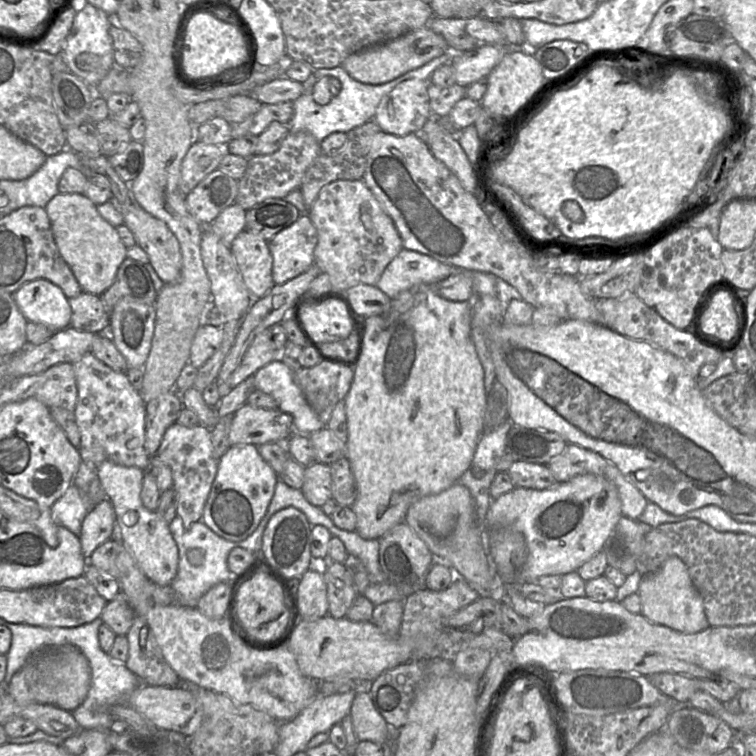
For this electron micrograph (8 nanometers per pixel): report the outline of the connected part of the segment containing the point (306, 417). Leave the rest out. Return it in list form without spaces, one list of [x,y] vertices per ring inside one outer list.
[[[275,358],[254,374],[255,389],[271,395],[277,408],[291,416],[294,432],[310,435],[324,427],[294,380],[294,372]]]

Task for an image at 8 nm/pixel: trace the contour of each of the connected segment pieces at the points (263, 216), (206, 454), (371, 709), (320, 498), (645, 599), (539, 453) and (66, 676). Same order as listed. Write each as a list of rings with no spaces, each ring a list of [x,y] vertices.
[[[267,199],[246,211],[245,229],[266,241],[293,224],[300,212],[284,199]]]
[[[175,422],[165,431],[156,456],[172,471],[173,488],[177,494],[177,515],[188,528],[201,520],[218,470],[219,458],[211,441],[211,430],[201,424],[185,427]]]
[[[358,691],[351,705],[350,716],[358,741],[383,744],[387,741],[388,723],[376,710],[369,692]]]
[[[313,462],[304,468],[304,483],[301,492],[311,505],[321,508],[332,499],[331,487],[330,465]]]
[[[672,556],[655,572],[642,576],[637,594],[641,615],[654,624],[669,627],[684,634],[694,634],[710,627],[701,595],[695,588],[684,562]]]
[[[513,424],[506,437],[505,453],[510,454],[514,461],[519,460],[529,463],[547,464],[554,456],[560,454],[567,444],[568,442],[560,434],[556,432],[548,430],[530,429]]]
[[[72,645],[50,647],[36,653],[21,669],[36,703],[39,704],[54,705],[72,712],[82,704],[90,688],[89,662],[83,653]]]

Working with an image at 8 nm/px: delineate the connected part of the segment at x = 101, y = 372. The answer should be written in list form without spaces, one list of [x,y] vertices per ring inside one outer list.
[[[87,353],[73,363],[77,386],[77,403],[74,409],[81,434],[79,453],[83,462],[96,469],[108,460],[125,467],[144,471],[150,467],[145,444],[145,402],[139,391],[130,384],[126,372],[117,372],[92,353]]]

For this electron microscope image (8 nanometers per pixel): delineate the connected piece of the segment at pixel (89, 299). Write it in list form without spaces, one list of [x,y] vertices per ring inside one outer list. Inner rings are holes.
[[[82,292],[68,299],[71,308],[70,327],[94,334],[108,333],[109,315],[98,295]]]

